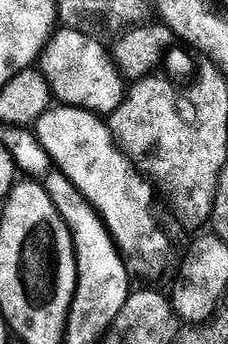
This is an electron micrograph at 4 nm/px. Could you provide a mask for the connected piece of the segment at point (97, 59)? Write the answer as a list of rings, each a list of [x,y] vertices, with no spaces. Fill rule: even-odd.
[[[58,30],[45,44],[41,53],[39,70],[53,91],[54,100],[67,107],[81,107],[102,117],[113,114],[125,100],[126,80],[114,66],[112,56],[100,38],[78,31]]]

